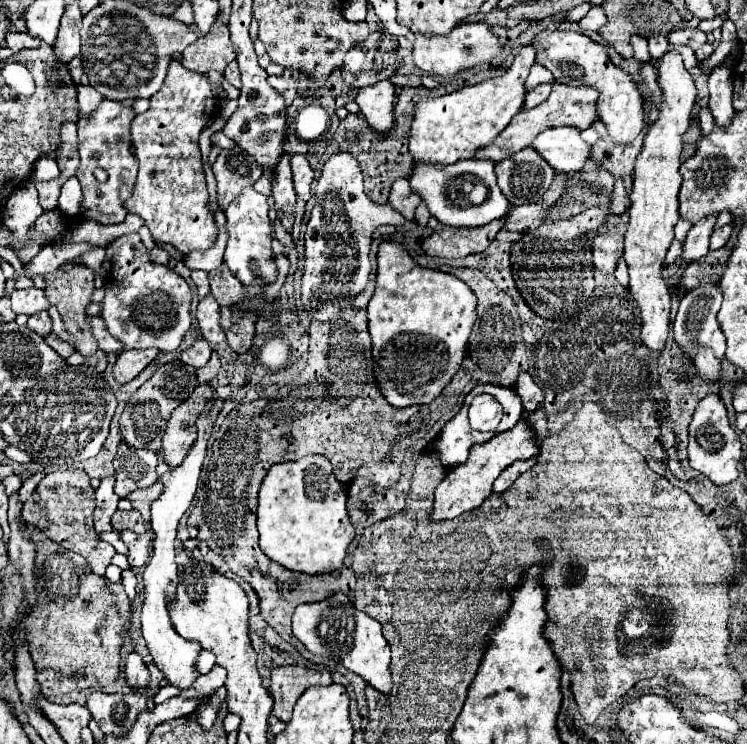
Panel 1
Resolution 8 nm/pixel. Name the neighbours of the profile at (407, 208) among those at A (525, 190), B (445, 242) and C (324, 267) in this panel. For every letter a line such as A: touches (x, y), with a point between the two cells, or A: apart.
A: apart
B: apart
C: touches (399, 213)

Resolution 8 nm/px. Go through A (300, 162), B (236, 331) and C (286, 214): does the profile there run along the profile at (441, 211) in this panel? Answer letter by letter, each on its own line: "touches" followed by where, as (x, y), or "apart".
A: apart
B: apart
C: apart

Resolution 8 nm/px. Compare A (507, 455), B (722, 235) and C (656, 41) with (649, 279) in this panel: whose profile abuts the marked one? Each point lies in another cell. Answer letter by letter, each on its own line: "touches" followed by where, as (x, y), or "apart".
A: apart
B: apart
C: touches (662, 55)

